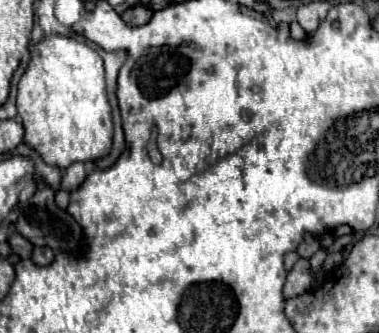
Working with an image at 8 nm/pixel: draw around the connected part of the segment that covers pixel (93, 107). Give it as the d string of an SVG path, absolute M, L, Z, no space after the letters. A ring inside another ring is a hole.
M46 35L30 47L30 61L18 83L18 115L24 125L24 143L36 149L50 165L66 169L70 163L104 157L112 145L112 113L104 85L102 57L84 41L64 35Z

